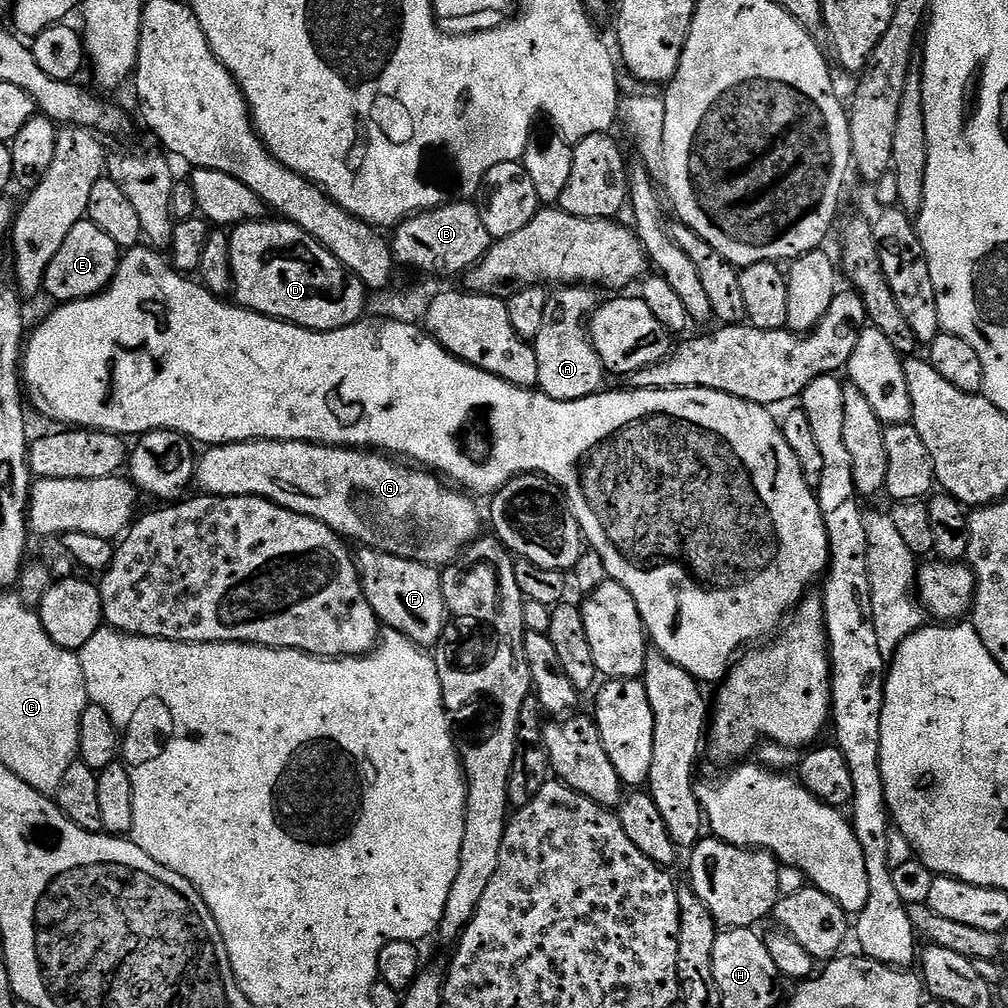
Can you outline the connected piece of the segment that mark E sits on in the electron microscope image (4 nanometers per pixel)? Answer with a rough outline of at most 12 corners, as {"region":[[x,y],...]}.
{"region":[[79,220],[46,266],[56,302],[96,296],[116,277],[120,247]]}

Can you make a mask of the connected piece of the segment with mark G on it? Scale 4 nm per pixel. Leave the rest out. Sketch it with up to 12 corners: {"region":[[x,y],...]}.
{"region":[[218,444],[210,496],[261,496],[349,541],[447,566],[467,491],[379,450]]}

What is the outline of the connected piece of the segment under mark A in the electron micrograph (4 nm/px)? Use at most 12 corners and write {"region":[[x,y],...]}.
{"region":[[592,286],[549,295],[534,341],[538,388],[581,400],[605,387]]}

